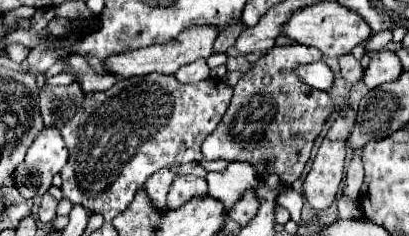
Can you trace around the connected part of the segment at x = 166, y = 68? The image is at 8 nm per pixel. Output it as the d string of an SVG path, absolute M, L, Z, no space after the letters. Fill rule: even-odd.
M203 25L203 27L189 27L185 31L181 31L181 35L177 35L177 39L173 39L173 43L167 45L157 45L157 47L143 47L137 51L127 51L125 55L113 55L113 59L109 59L107 67L111 73L119 75L119 77L133 77L133 75L149 75L149 73L163 73L163 75L173 75L181 65L193 63L199 57L207 59L213 51L213 43L217 39L219 29L215 25Z

